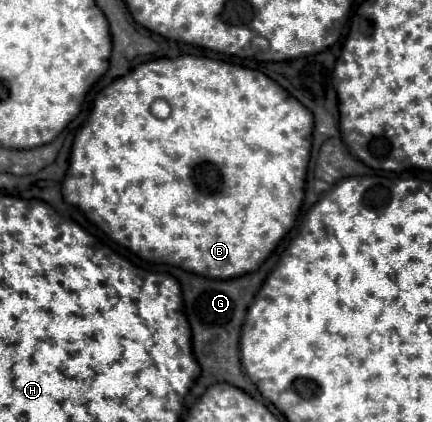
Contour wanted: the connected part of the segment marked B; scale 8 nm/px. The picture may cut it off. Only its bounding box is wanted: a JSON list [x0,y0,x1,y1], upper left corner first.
[63,56,313,280]

